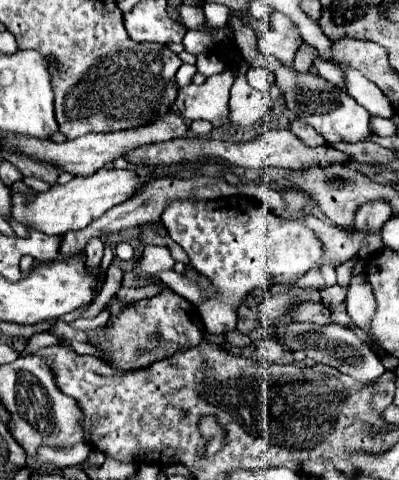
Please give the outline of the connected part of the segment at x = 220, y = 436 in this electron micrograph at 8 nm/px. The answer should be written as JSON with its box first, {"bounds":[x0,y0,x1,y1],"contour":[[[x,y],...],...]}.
{"bounds":[198,416,226,458],"contour":[[[202,416],[198,428],[200,428],[200,434],[206,440],[202,456],[212,458],[216,452],[220,452],[220,448],[224,448],[226,432],[224,432],[224,428],[220,428],[220,422],[216,422],[214,416]]]}

